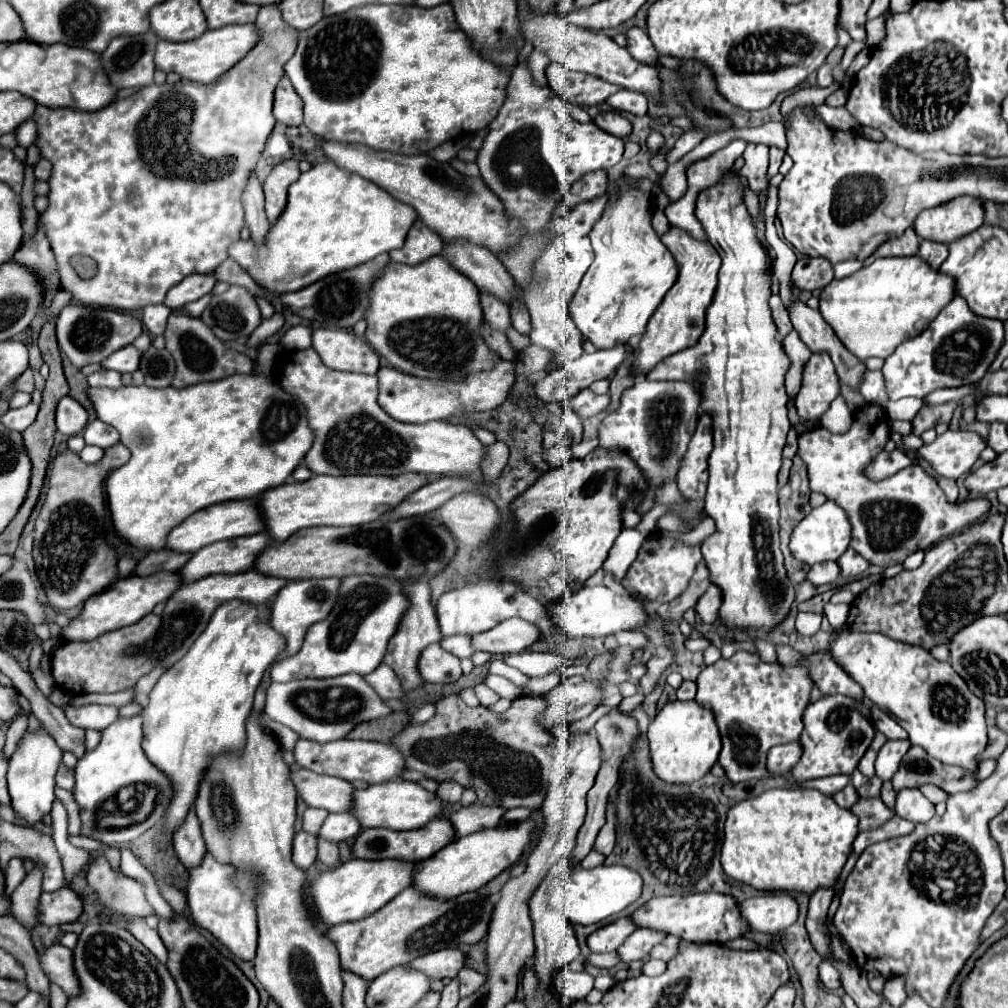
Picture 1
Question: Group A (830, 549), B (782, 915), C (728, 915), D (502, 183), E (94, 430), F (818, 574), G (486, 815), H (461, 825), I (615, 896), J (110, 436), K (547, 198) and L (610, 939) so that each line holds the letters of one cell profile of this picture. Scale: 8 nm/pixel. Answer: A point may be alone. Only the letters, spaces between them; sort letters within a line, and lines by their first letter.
A
B
C
D K
E J
F
G H
I
L

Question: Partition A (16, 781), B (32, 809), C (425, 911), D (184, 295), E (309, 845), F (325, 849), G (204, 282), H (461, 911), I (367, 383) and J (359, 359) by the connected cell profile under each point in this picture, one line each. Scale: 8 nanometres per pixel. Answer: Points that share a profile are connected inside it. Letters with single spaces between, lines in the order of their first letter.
A B
C H
D G
E
F
I
J

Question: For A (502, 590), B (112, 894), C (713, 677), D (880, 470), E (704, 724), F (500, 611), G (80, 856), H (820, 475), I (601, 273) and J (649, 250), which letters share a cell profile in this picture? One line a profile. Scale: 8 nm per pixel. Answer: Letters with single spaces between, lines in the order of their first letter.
A F
B
C
D
E
G
H
I J

